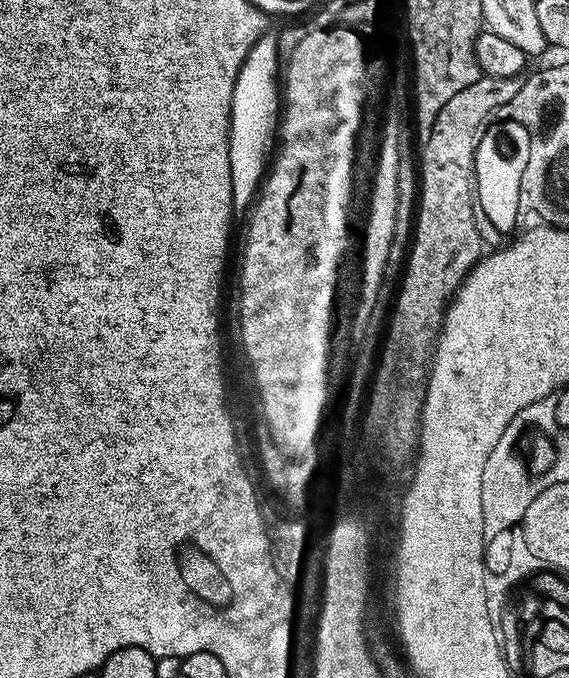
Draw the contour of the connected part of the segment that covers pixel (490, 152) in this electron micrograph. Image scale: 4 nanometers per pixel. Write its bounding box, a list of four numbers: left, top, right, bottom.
[475,116,533,232]

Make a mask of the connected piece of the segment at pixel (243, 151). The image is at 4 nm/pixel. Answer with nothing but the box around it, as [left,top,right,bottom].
[230,31,280,213]

